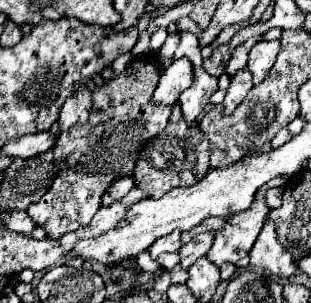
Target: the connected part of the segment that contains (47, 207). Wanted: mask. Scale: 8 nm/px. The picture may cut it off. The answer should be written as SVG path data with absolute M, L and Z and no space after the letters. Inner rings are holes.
M151 57L133 59L125 73L113 81L107 81L105 87L93 91L91 121L85 125L75 125L71 129L73 139L69 139L69 145L57 145L53 149L59 175L45 197L27 207L27 215L35 221L35 225L45 229L49 239L59 239L67 231L87 225L99 211L101 195L107 191L107 187L117 177L133 173L143 145L167 125L171 105L161 107L151 103L157 81L159 73L155 71Z

